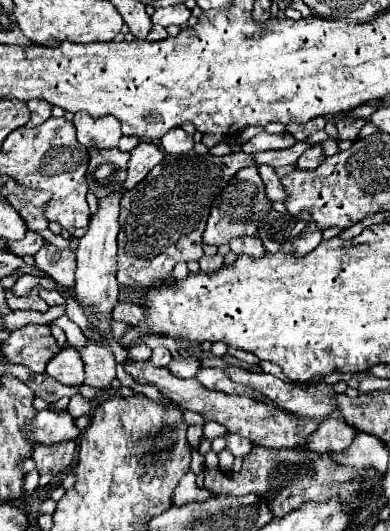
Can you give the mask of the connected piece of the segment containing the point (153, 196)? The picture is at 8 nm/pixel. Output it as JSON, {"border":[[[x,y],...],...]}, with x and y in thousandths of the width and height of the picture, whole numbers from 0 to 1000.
{"border":[[[500,284],[423,299],[382,322],[382,330],[310,375],[310,435],[305,435],[305,507],[300,529],[336,544],[392,540],[438,522],[459,492],[510,492],[521,484],[515,446],[536,409],[541,379],[623,315],[654,311],[644,292],[592,288],[551,296],[541,288],[505,292]]]}

